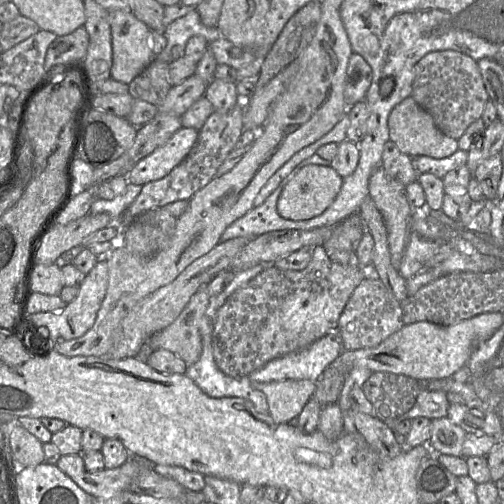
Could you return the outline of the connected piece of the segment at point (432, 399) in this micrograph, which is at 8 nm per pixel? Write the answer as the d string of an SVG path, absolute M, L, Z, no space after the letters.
M421 389L415 405L406 414L393 420L384 420L383 422L393 431L397 442L401 445L405 445L406 438L397 433L397 424L406 419L427 418L434 420L446 417L450 406L446 394L447 393L442 391Z

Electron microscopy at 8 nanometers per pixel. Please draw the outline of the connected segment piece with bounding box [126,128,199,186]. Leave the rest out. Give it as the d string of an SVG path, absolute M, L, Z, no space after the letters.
M180 128L163 146L131 168L126 176L128 182L143 186L164 178L185 159L198 134L194 128Z

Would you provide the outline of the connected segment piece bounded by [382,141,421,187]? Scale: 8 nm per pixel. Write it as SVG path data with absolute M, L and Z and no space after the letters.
M388 141L384 145L382 166L389 178L405 187L418 181L418 176L421 174L415 170L412 158L402 153L392 141Z

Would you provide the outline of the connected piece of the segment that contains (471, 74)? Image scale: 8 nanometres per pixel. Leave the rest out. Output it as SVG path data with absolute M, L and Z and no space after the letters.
M452 50L434 51L423 56L414 66L411 97L433 118L437 128L445 135L458 140L467 127L481 119L489 95L475 59Z

